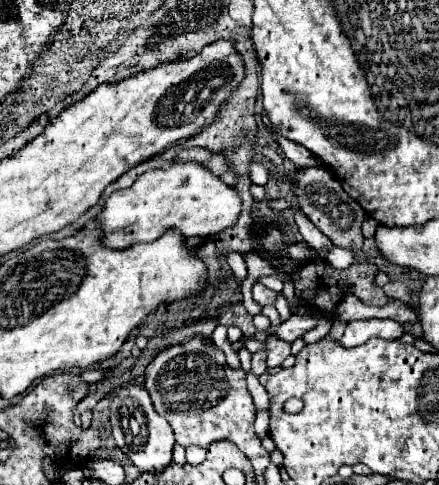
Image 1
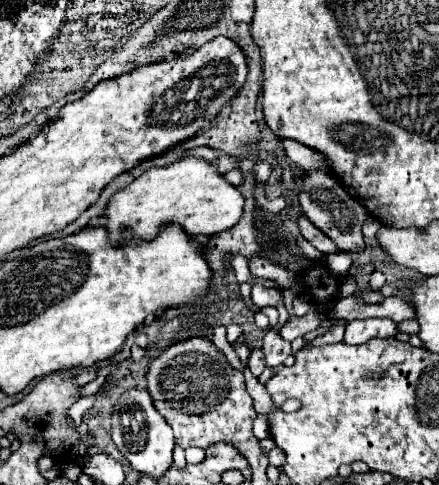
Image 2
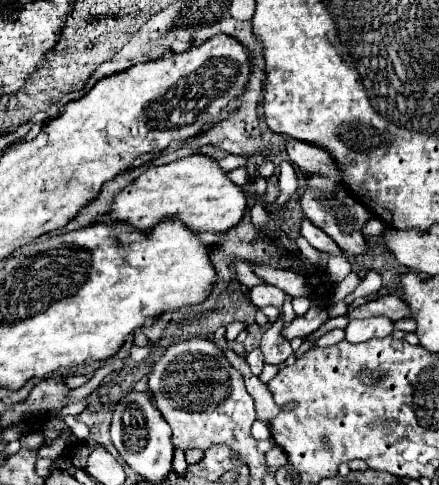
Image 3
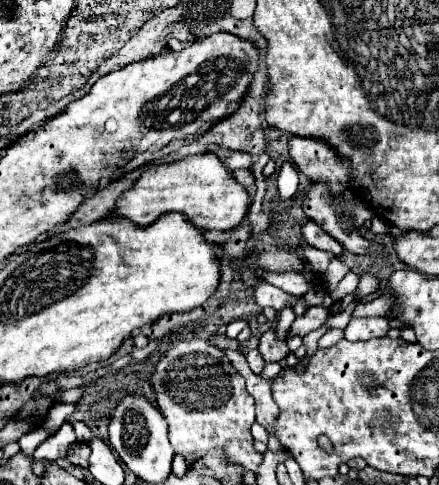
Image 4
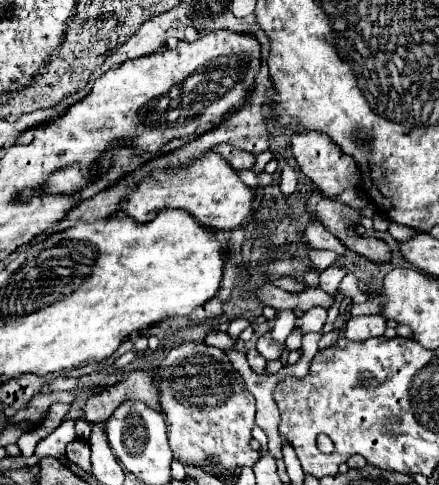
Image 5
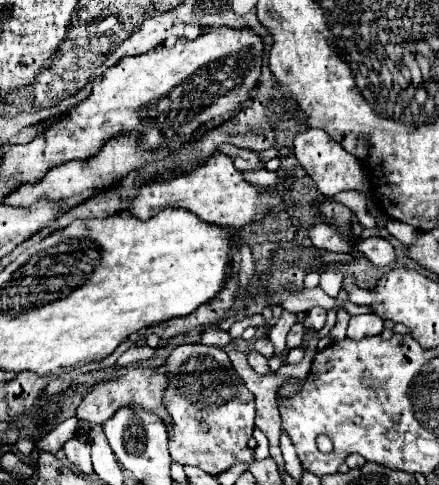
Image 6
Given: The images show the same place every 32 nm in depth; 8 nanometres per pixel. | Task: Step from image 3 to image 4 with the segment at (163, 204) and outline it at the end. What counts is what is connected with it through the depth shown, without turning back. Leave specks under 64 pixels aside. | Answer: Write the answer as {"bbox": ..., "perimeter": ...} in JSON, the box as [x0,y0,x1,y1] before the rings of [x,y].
{"bbox":[112,154,250,230],"perimeter":[[[200,154],[156,168],[150,166],[132,188],[118,196],[112,214],[144,228],[154,224],[162,214],[182,212],[198,230],[232,230],[246,218],[248,208],[250,196],[246,188],[230,176],[230,170],[214,154]]]}

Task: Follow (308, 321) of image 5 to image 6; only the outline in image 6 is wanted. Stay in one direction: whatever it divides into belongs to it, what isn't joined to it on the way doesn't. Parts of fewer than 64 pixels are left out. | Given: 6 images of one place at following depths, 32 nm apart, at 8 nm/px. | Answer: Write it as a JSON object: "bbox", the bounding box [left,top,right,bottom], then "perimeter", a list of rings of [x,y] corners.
{"bbox":[302,308,326,332],"perimeter":[[[312,308],[302,318],[304,330],[316,330],[316,332],[320,332],[322,326],[324,326],[324,322],[326,322],[326,310],[324,308]]]}

